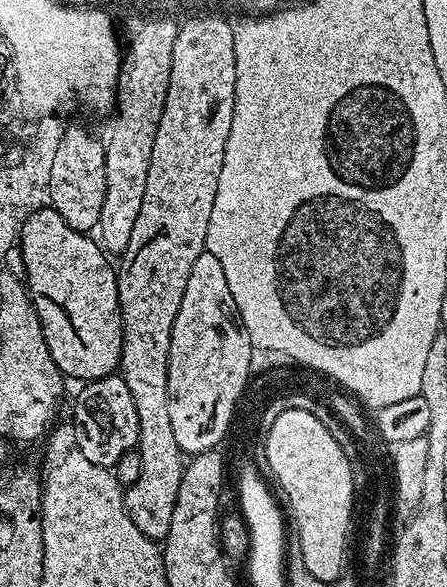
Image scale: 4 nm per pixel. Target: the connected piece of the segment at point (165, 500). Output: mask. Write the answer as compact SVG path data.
M216 19L179 25L173 42L169 89L166 90L164 109L157 122L149 173L146 174L146 192L142 197L138 218L134 221L134 230L130 233L129 244L119 257L120 264L118 260L116 281L122 314L122 354L118 374L124 379L126 386L130 386L134 410L138 410L138 451L142 458L142 474L138 474L138 482L124 489L124 509L126 514L130 514L130 522L134 522L134 526L138 526L142 534L146 534L146 538L157 542L162 542L170 534L170 521L174 519L178 486L182 486L186 463L185 453L180 451L178 441L174 439L174 429L170 426L170 338L174 330L174 318L178 318L178 306L182 306L182 294L186 294L190 266L194 266L194 262L198 262L198 258L206 250L204 239L210 226L210 210L214 210L214 194L218 194L218 174L222 174L224 147L230 138L236 93L232 30L231 23L220 23Z

